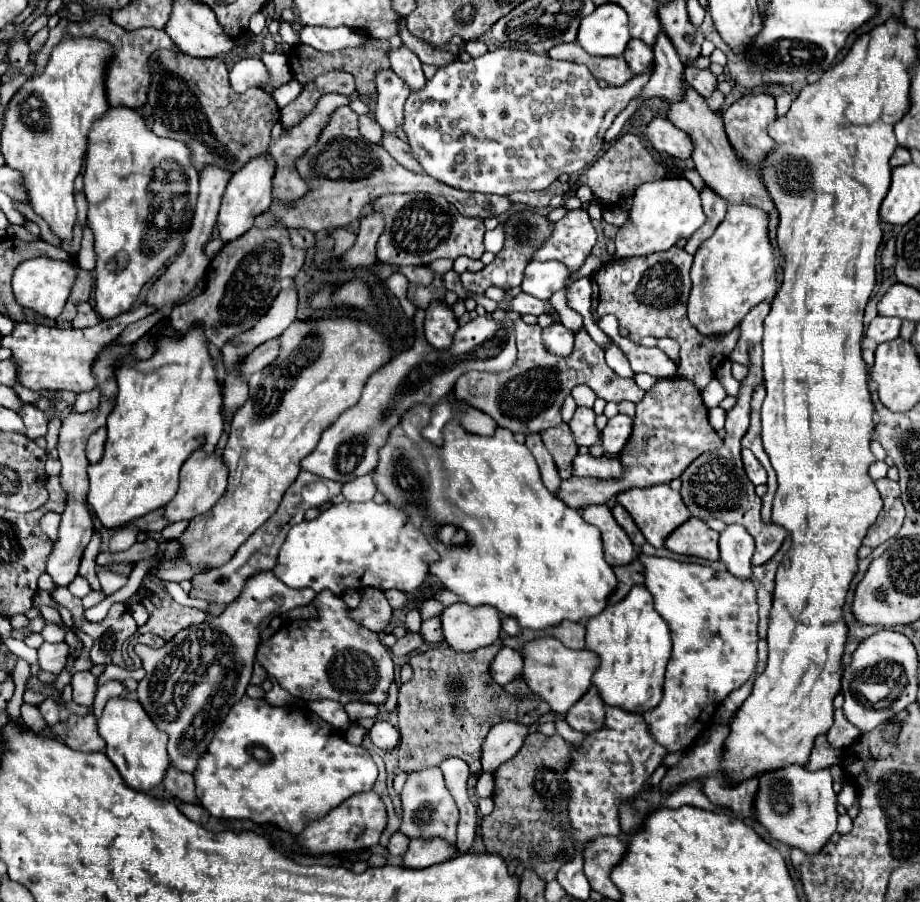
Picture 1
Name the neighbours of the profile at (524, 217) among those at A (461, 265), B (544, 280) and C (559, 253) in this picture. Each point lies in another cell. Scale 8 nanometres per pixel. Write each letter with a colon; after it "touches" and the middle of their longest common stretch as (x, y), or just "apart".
A: touches (471, 271)
B: touches (524, 271)
C: touches (544, 242)

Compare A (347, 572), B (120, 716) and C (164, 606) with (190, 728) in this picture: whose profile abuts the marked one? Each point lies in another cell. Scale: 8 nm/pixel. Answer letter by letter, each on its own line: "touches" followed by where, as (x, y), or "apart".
A: touches (292, 586)
B: touches (156, 727)
C: touches (186, 627)

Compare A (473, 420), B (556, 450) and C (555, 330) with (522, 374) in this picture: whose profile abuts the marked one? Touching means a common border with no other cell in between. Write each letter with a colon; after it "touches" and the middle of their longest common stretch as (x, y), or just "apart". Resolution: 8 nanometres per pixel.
A: touches (485, 413)
B: touches (550, 427)
C: touches (553, 352)

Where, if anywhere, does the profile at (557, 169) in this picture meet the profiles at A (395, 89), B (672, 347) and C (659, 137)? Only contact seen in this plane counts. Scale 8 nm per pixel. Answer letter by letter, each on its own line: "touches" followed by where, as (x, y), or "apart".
A: touches (403, 109)
B: apart
C: apart

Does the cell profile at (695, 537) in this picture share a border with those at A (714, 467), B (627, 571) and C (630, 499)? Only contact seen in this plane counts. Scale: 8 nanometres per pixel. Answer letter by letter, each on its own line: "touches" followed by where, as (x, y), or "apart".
A: touches (697, 518)
B: apart
C: touches (674, 529)

